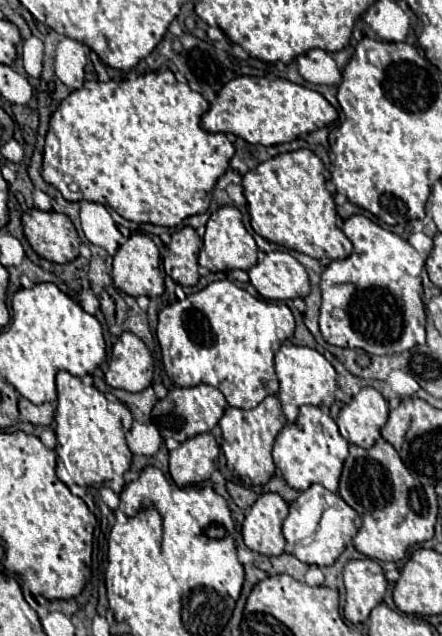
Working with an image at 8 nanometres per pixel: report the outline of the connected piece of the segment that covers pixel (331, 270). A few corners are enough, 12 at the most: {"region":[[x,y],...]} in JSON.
{"region":[[363,215],[321,275],[329,345],[425,343],[425,257]]}

